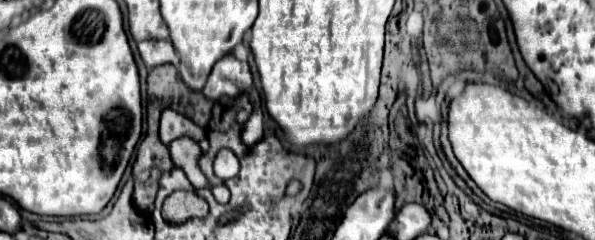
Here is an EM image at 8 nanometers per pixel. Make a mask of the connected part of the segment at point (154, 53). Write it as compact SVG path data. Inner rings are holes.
M142 40L138 42L138 50L142 60L146 62L148 70L152 70L152 66L164 64L164 62L172 62L174 66L178 66L178 52L174 48L174 44L170 40Z

